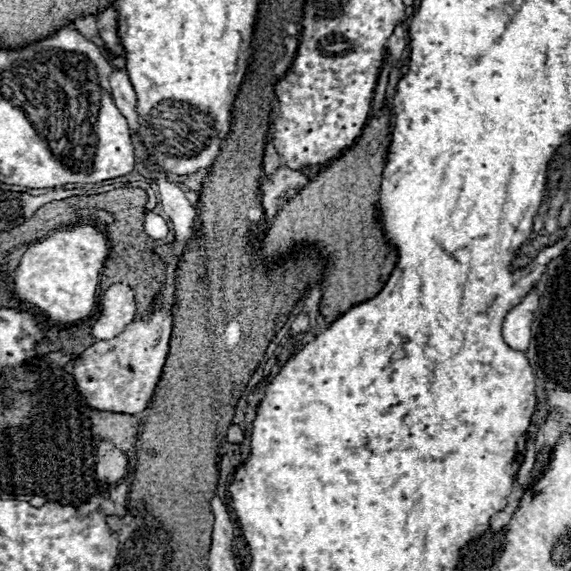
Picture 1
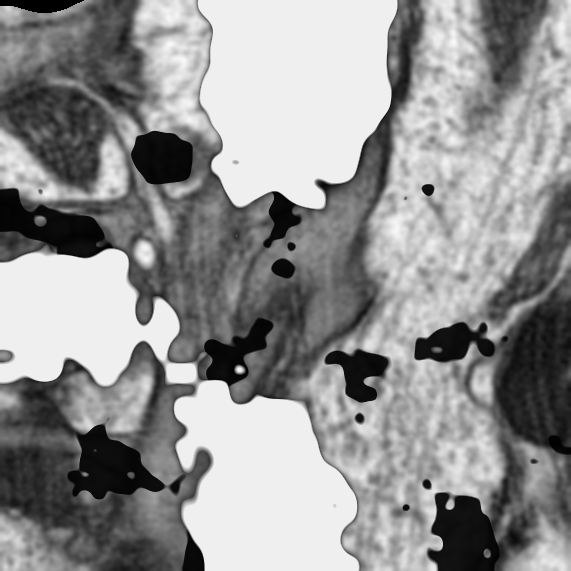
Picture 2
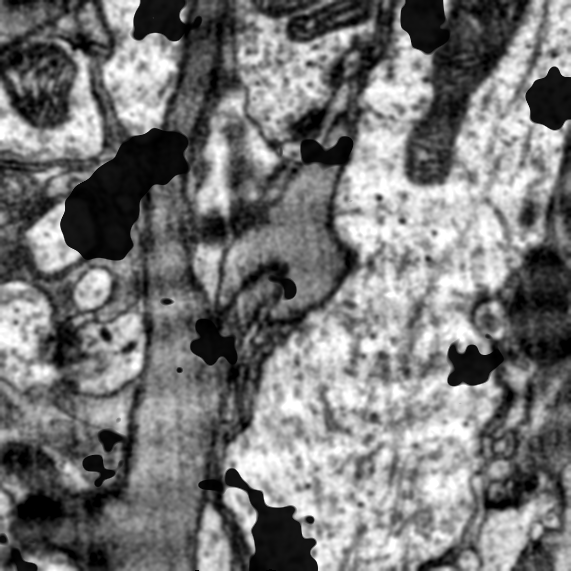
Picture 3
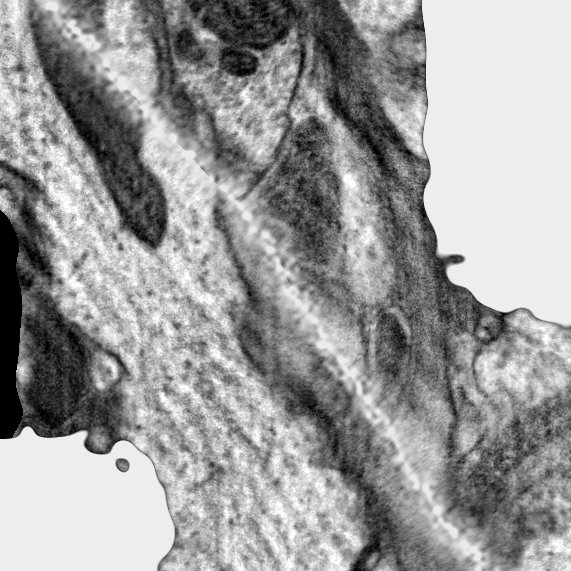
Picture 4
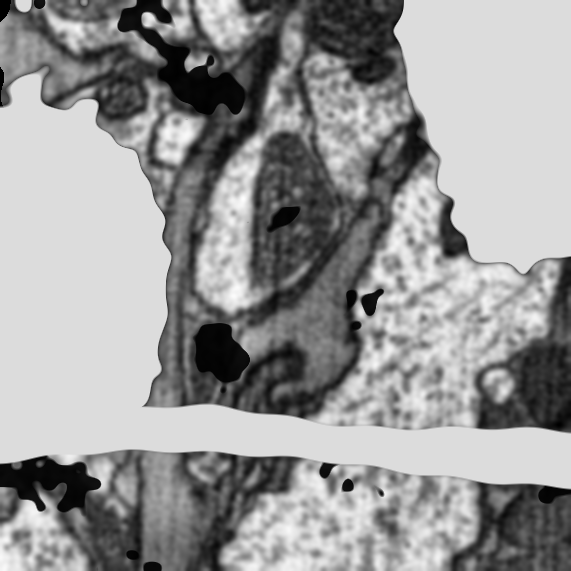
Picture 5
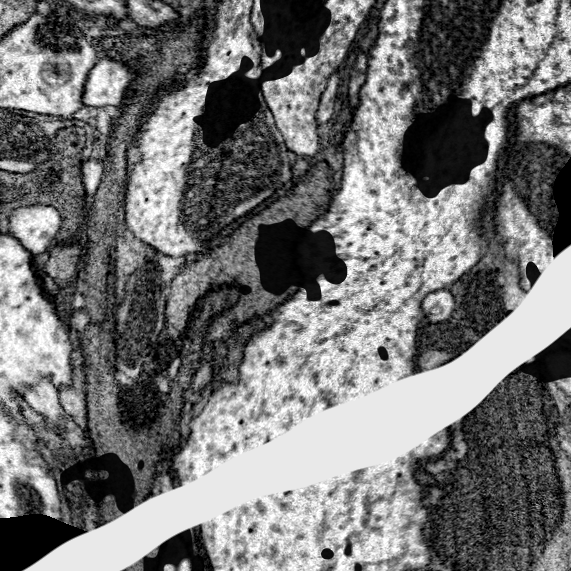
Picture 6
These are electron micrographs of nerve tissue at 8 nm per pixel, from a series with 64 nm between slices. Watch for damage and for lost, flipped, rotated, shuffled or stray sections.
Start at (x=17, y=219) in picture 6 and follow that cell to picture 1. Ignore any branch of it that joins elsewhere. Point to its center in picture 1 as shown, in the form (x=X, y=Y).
(x=117, y=306)

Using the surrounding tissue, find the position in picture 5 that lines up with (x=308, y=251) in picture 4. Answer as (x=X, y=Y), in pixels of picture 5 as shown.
(x=285, y=259)

